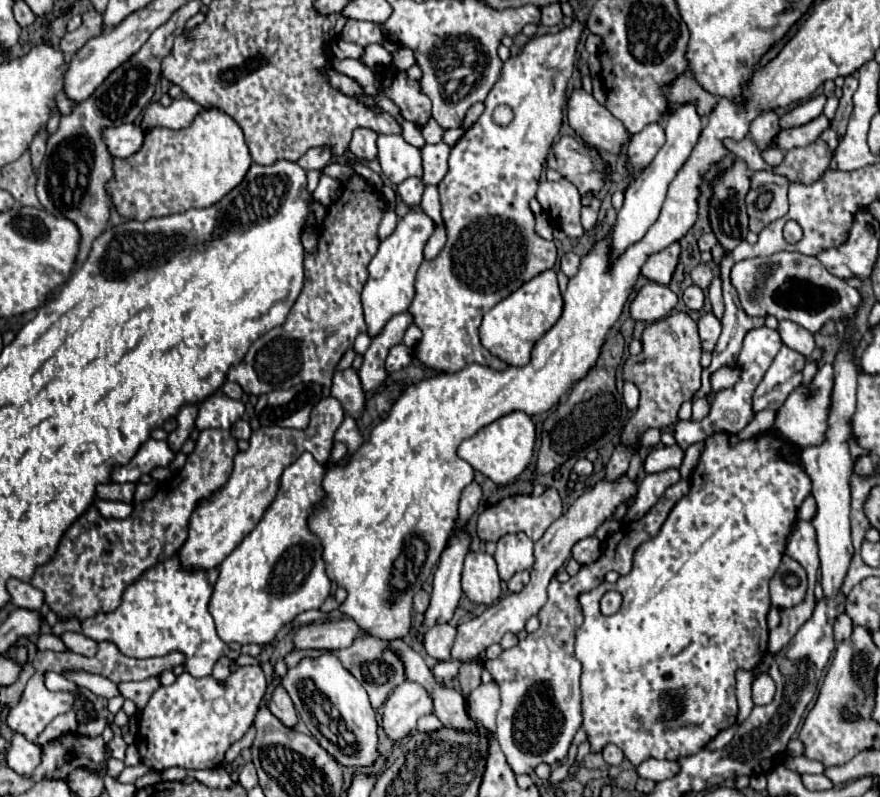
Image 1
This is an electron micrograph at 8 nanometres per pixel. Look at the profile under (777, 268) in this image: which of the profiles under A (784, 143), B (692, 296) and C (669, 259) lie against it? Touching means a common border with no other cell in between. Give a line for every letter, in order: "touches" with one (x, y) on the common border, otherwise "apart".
A: apart
B: apart
C: apart

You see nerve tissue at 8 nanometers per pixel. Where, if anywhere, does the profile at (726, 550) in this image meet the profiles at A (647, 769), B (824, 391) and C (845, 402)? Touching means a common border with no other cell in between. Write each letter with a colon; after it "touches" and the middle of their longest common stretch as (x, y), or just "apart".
A: touches (654, 758)
B: touches (779, 435)
C: touches (809, 477)

